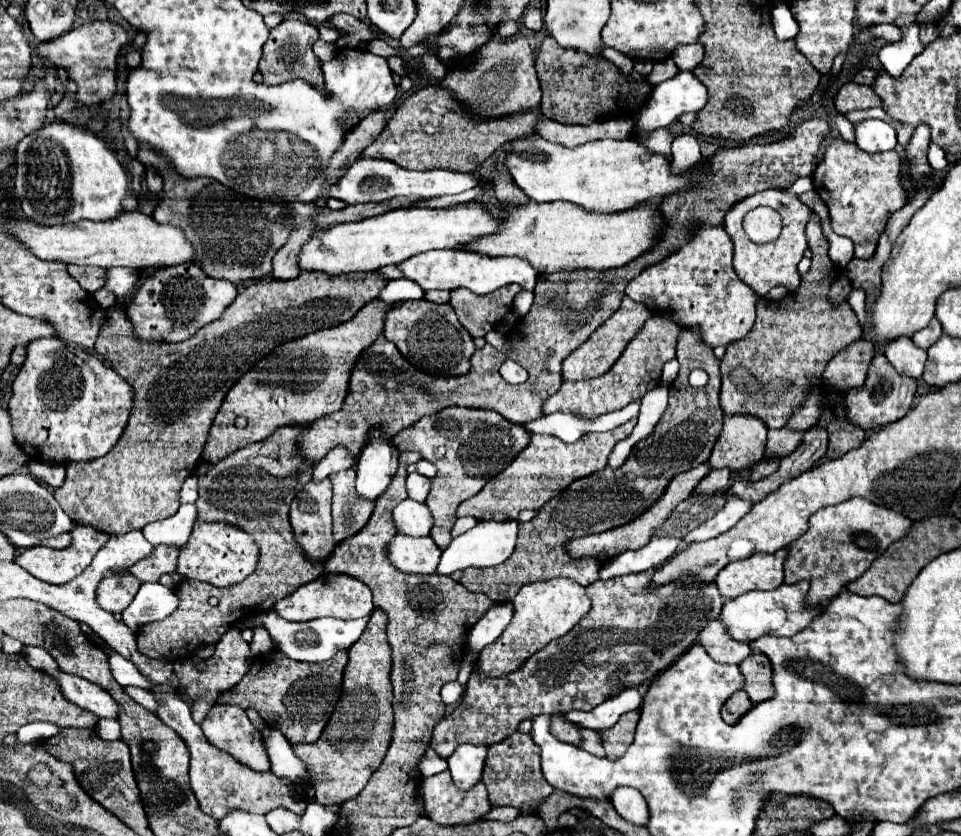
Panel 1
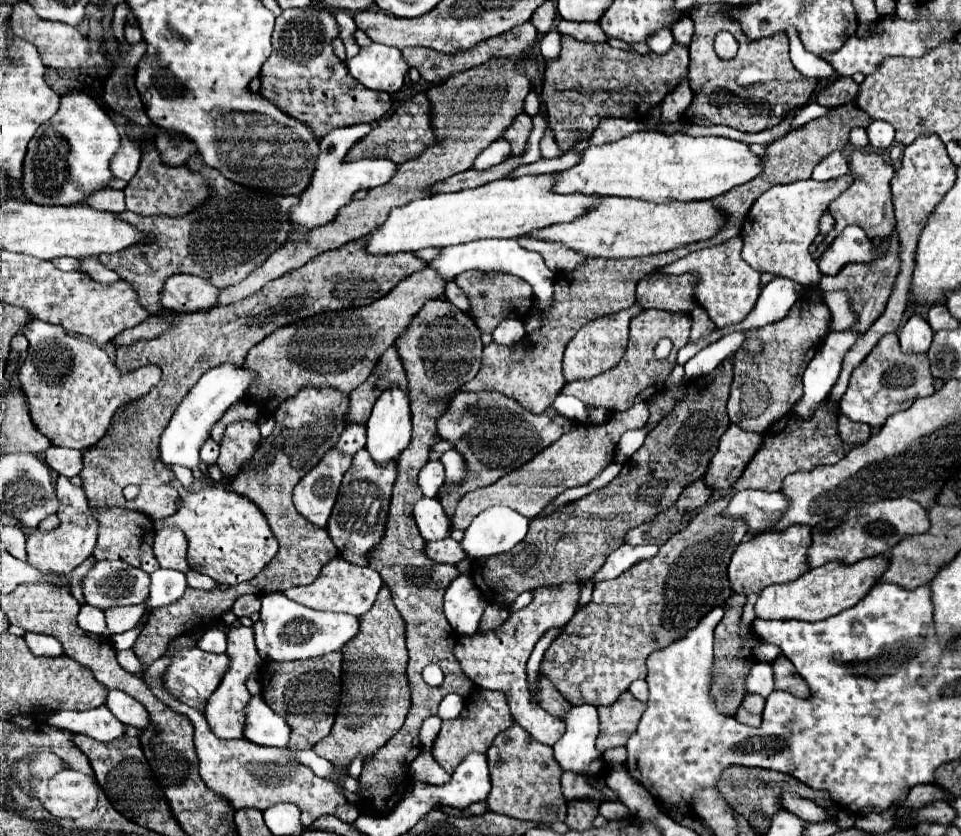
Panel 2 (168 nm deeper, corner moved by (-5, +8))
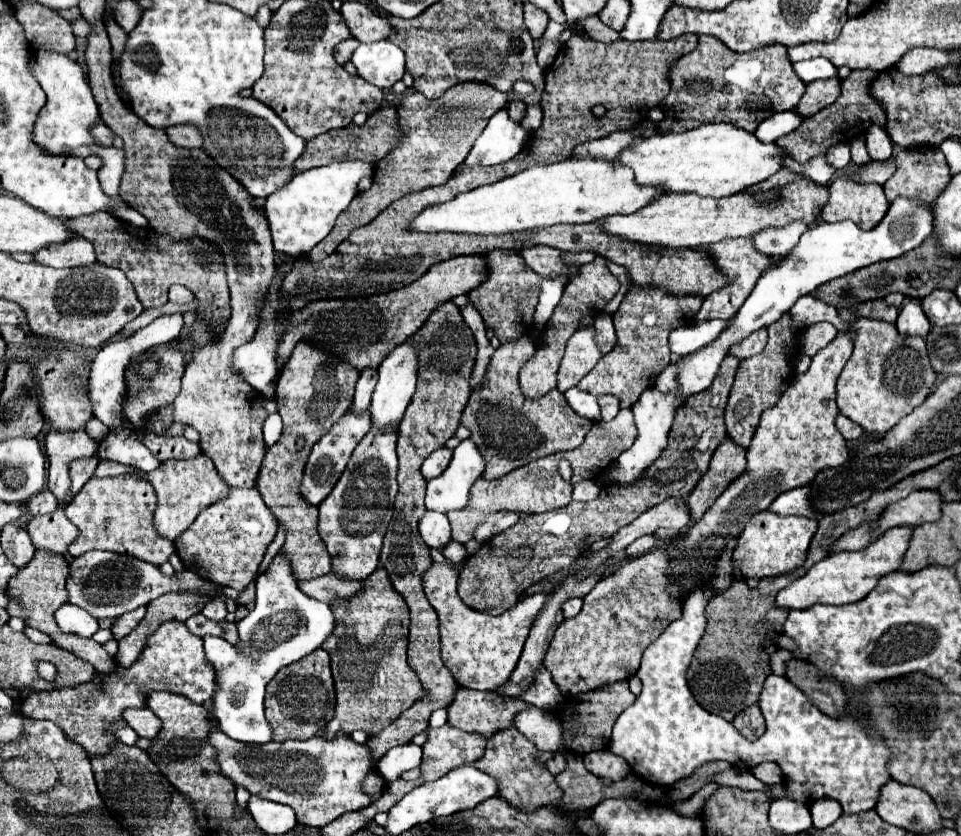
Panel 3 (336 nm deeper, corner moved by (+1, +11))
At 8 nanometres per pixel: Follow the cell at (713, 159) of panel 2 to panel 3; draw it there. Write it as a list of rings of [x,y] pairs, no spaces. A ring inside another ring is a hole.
[[[721,122],[701,124],[679,134],[657,132],[651,138],[637,138],[615,162],[629,166],[639,184],[663,186],[667,192],[695,192],[699,196],[723,198],[767,180],[783,168],[785,158],[787,152],[775,142],[765,144],[755,134]]]

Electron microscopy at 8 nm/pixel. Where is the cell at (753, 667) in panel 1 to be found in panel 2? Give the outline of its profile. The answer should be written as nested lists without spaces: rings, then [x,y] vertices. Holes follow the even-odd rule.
[[[779,655],[775,661],[771,661],[771,667],[775,677],[775,689],[789,691],[795,697],[809,697],[807,683],[797,675],[793,663],[787,657]]]

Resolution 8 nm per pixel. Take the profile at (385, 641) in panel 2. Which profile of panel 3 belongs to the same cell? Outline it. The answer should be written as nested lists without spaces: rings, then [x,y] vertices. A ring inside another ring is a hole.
[[[377,568],[359,590],[359,596],[351,600],[333,600],[331,610],[335,616],[335,632],[321,644],[323,650],[331,656],[333,680],[337,688],[337,708],[335,718],[327,724],[325,736],[331,740],[337,732],[351,734],[353,730],[365,730],[369,736],[379,734],[391,722],[395,722],[405,710],[411,708],[417,700],[425,696],[417,674],[407,664],[407,636],[409,636],[409,608],[399,592],[393,590],[391,578],[385,568]]]

